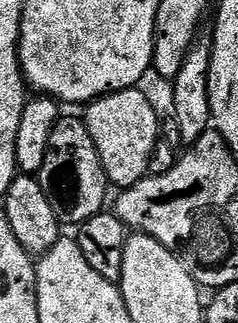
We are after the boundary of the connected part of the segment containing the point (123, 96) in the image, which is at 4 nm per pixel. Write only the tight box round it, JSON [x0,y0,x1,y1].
[82,88,162,188]

